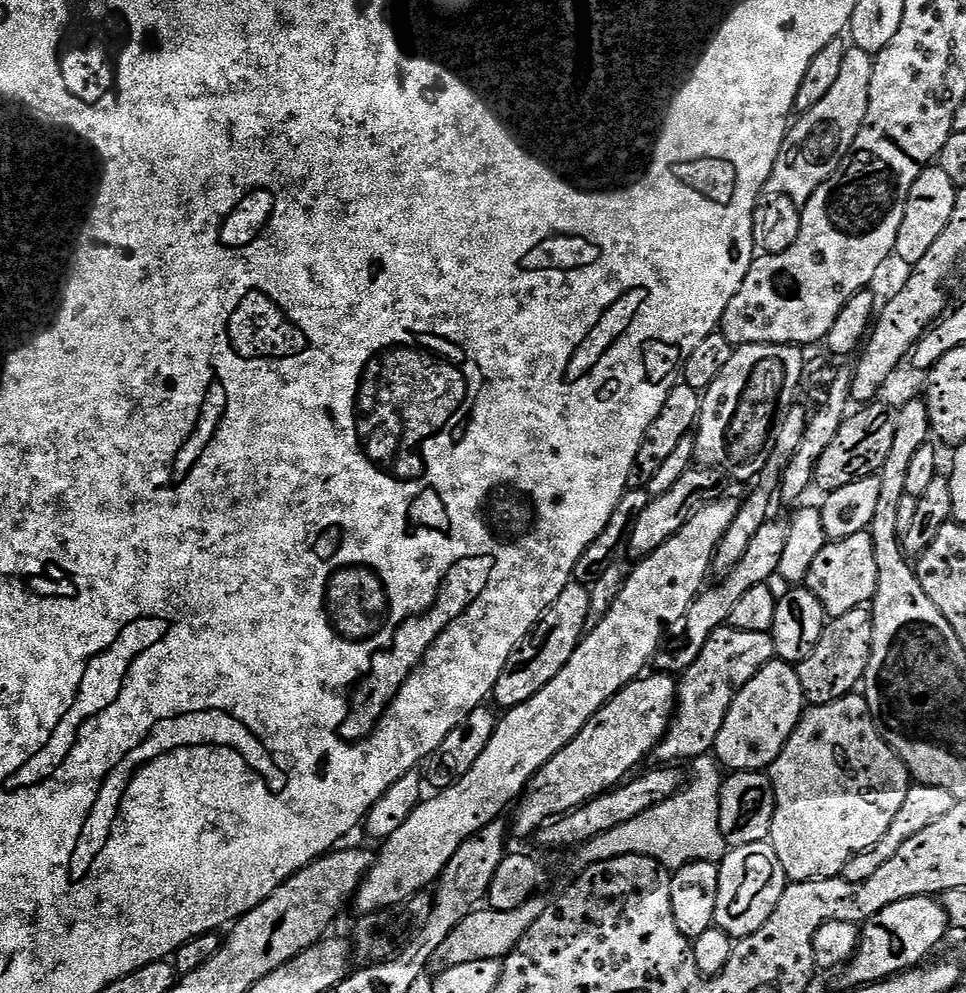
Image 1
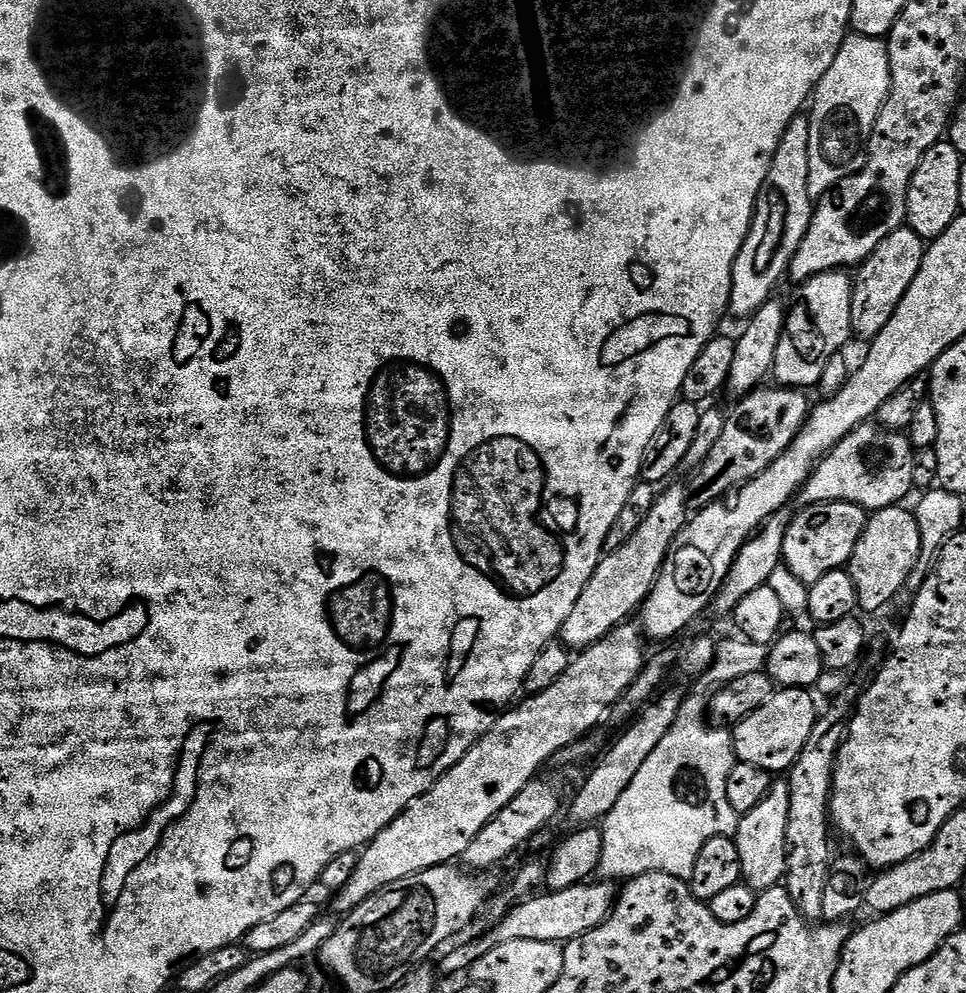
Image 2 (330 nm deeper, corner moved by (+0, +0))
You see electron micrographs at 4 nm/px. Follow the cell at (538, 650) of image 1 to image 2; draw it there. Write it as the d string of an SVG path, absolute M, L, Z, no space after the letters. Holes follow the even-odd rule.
M671 484L657 495L654 510L646 514L646 522L638 526L634 538L630 538L626 546L618 546L618 550L600 557L590 582L586 582L570 618L566 618L560 631L559 639L565 648L583 650L594 646L609 636L619 624L625 623L631 617L628 615L635 608L637 611L647 600L660 571L664 569L672 543L690 519L689 489L685 485L683 488L680 484Z

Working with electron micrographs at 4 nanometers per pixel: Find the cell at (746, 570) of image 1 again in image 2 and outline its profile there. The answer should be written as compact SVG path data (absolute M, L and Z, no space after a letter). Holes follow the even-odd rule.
M876 422L859 424L812 469L812 475L802 489L803 503L857 504L869 513L899 505L914 488L916 453L917 449L912 447L904 432L893 432Z

